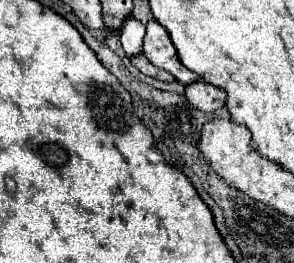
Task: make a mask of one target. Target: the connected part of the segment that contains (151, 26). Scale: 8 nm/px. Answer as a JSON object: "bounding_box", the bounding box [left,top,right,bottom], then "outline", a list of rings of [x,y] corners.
{"bounding_box":[144,19,200,85],"outline":[[[154,19],[148,21],[146,25],[146,37],[144,37],[144,55],[160,69],[172,73],[176,77],[176,81],[188,85],[198,81],[200,77],[192,71],[188,71],[178,55],[176,55],[176,47],[172,47],[172,41],[168,39],[168,31],[164,31],[164,27],[160,27],[160,23],[156,23]]]}

